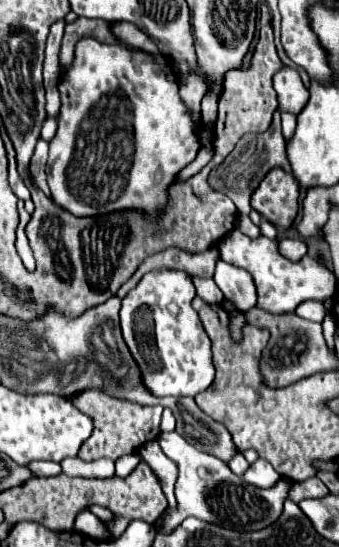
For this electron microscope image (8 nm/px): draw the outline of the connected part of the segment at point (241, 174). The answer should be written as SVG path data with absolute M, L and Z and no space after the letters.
M280 112L274 114L272 124L266 132L260 134L244 134L236 148L226 156L226 160L216 166L210 176L208 176L208 184L216 190L226 194L228 198L234 200L236 208L240 210L240 214L250 214L252 206L250 206L250 196L254 194L254 190L258 188L258 184L264 180L264 176L272 170L272 168L284 168L286 172L290 170L290 162L286 156L286 140L282 136L282 128L280 128Z

